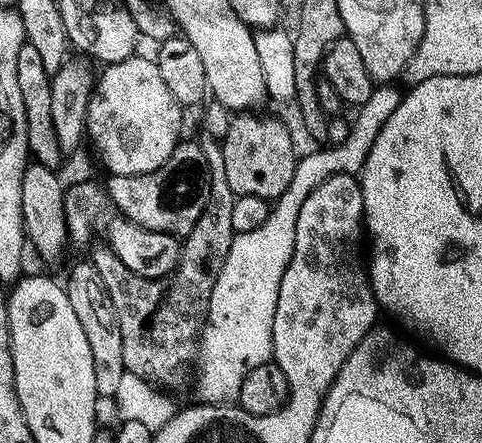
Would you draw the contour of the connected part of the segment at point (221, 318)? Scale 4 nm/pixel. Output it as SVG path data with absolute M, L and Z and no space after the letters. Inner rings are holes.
M378 84L375 85L372 96L368 96L368 100L363 106L357 107L356 113L358 114L354 118L354 123L351 121L349 123L348 129L346 131L346 138L343 142L331 145L329 148L331 150L322 150L326 148L314 148L311 154L304 153L297 159L295 164L295 171L292 175L292 182L288 184L288 188L283 192L277 201L273 203L270 207L270 215L264 224L261 224L260 228L255 228L252 232L244 232L243 234L235 234L232 240L232 248L228 248L228 256L224 260L222 269L218 271L218 279L216 284L212 288L210 293L210 311L206 313L206 321L200 331L200 369L196 374L196 382L198 378L198 398L201 399L203 403L221 403L226 404L230 398L231 400L237 399L238 393L240 392L240 384L244 384L244 378L252 372L252 368L256 368L260 364L271 361L273 355L272 348L272 320L276 316L276 300L278 299L278 293L280 292L280 280L284 280L284 272L288 268L288 264L292 260L294 255L294 245L296 244L296 220L300 216L300 208L304 205L304 200L308 200L308 196L312 196L312 192L320 184L324 184L324 180L328 180L336 176L337 174L352 174L357 175L361 171L362 166L368 160L368 152L372 152L372 144L376 144L376 136L380 136L380 128L384 128L384 124L388 124L388 116L392 116L392 112L396 112L396 108L400 104L402 99L403 91L401 89L397 90L397 85L394 84Z

